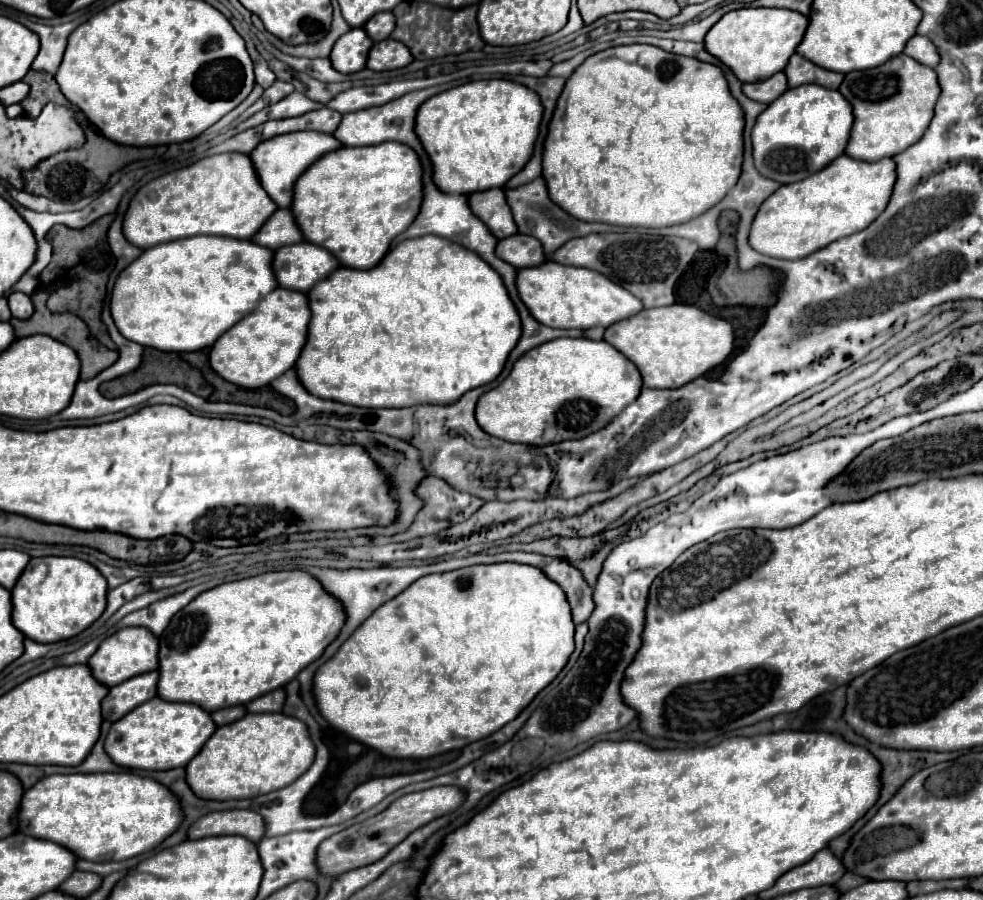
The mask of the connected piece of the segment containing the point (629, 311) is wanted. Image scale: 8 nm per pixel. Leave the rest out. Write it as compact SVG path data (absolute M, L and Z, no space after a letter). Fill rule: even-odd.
M547 261L541 267L517 269L517 291L529 313L541 325L557 329L589 329L597 325L609 327L643 309L637 297L633 297L629 291L625 291L605 275L553 261Z

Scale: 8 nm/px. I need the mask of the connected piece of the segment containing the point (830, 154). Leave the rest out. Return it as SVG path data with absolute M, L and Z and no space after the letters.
M801 85L789 89L785 91L785 95L781 95L781 99L769 103L753 125L751 143L755 169L763 177L777 183L801 181L821 171L825 165L845 153L851 125L851 105L839 91L817 85Z

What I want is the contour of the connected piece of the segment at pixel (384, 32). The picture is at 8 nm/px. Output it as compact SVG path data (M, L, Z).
M377 13L373 19L369 19L365 23L365 31L369 33L369 37L377 43L387 39L395 29L395 15L393 13Z

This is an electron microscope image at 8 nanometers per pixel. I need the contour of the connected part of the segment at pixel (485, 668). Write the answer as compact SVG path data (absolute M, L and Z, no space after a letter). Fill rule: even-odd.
M495 563L495 565L473 565L449 573L425 575L407 587L401 595L383 603L357 631L339 647L339 651L317 669L313 677L313 695L317 695L317 707L321 717L337 731L345 733L357 743L381 753L391 759L427 759L453 749L463 749L465 745L485 739L491 733L499 731L503 725L513 721L531 701L533 697L547 687L557 673L565 667L569 655L573 653L573 633L575 623L571 619L571 609L565 599L565 593L557 583L549 581L541 569L519 563Z

